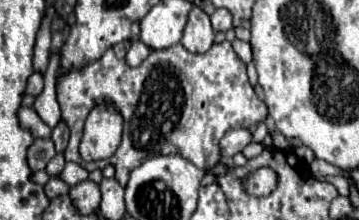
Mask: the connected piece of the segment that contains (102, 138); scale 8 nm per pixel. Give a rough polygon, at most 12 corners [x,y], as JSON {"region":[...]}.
{"region":[[95,107],[79,147],[85,161],[109,159],[121,143],[123,119]]}

